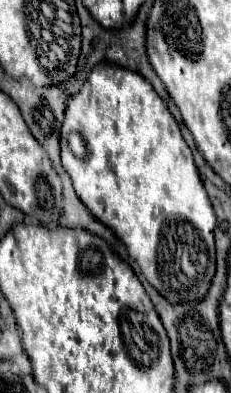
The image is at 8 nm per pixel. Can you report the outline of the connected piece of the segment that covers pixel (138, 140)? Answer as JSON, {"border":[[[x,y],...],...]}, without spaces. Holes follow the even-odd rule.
{"border":[[[97,65],[91,75],[87,77],[87,83],[83,85],[83,89],[79,93],[75,93],[65,109],[65,121],[63,121],[63,129],[61,129],[61,161],[65,171],[71,175],[73,179],[73,187],[77,197],[81,199],[81,203],[89,209],[89,213],[93,213],[93,217],[97,221],[101,221],[105,227],[109,227],[125,245],[127,253],[139,263],[141,273],[145,275],[145,279],[169,301],[169,303],[193,303],[193,301],[201,301],[201,297],[205,297],[205,293],[209,291],[209,285],[213,281],[215,275],[215,239],[213,239],[213,231],[215,231],[215,211],[213,205],[207,197],[207,191],[203,187],[203,181],[199,177],[199,171],[193,163],[193,155],[191,149],[187,147],[187,143],[181,137],[179,125],[173,119],[173,115],[169,113],[167,105],[161,101],[161,97],[155,93],[153,85],[143,79],[139,73],[133,73],[129,69],[117,67],[117,65]],[[183,253],[191,255],[191,269],[189,269],[189,277],[187,273],[181,269],[181,259]]]}

